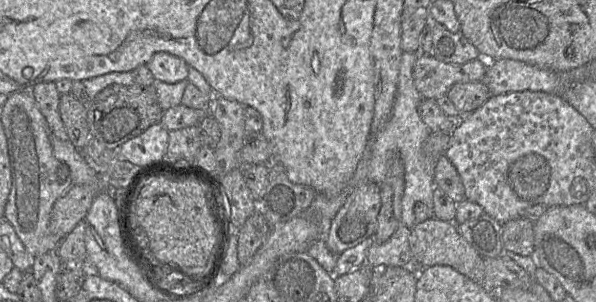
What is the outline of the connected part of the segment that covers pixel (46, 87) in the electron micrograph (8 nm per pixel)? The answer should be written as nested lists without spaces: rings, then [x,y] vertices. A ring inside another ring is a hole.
[[[40,82],[30,89],[39,110],[45,117],[52,136],[62,141],[68,140],[68,134],[59,114],[60,93],[54,82]]]

